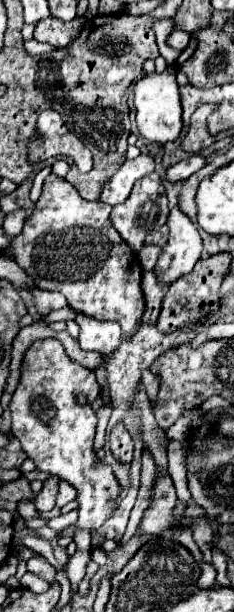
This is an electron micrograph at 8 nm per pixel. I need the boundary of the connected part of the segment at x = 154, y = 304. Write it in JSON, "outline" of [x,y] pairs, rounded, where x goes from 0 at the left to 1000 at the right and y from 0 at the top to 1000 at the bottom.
{"outline":[[[615,443],[607,446],[607,472],[615,485],[624,485],[624,508],[607,518],[607,531],[658,531],[675,515],[684,515],[684,502],[692,502],[692,489],[718,475],[722,466],[688,464],[667,453],[650,453],[650,444]]]}

